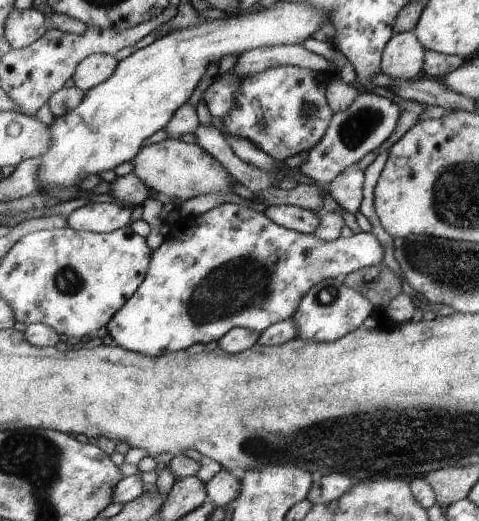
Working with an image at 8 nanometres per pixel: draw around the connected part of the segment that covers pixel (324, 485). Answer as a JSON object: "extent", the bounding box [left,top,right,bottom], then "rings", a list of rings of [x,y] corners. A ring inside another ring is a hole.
{"extent":[305,474,354,505],"rings":[[[345,474],[316,476],[305,496],[312,505],[321,505],[338,499],[350,488],[354,480]]]}

